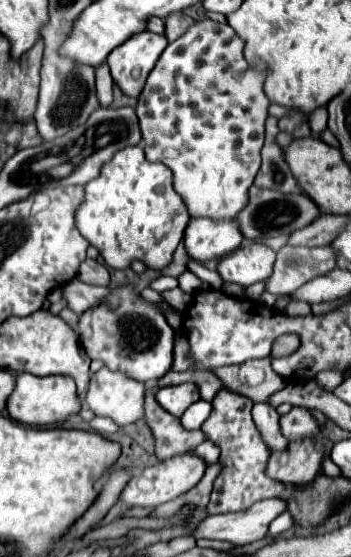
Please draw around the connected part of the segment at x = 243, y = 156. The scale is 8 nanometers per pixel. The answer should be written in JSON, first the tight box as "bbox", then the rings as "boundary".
{"bbox":[136,19,270,219],"boundary":[[[212,19],[196,21],[180,39],[168,43],[168,47],[162,51],[158,63],[150,71],[150,77],[148,77],[148,81],[144,85],[144,91],[138,97],[136,115],[140,119],[142,145],[146,149],[148,161],[160,161],[172,171],[174,189],[186,199],[190,217],[224,219],[224,217],[236,217],[240,213],[240,209],[244,209],[244,205],[248,203],[248,187],[254,183],[254,177],[256,177],[256,173],[260,169],[260,149],[264,145],[264,123],[268,119],[268,107],[270,107],[270,99],[264,93],[264,75],[260,71],[252,69],[252,65],[244,57],[244,39],[238,33],[234,33],[228,23],[218,23],[218,21],[212,21]]]}

